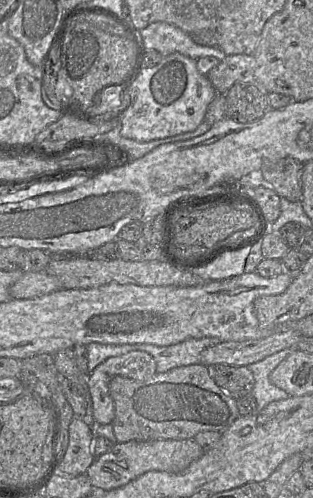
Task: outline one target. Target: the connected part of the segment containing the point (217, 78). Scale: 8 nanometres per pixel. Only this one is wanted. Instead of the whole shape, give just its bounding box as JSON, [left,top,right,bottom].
[207,55,256,93]

